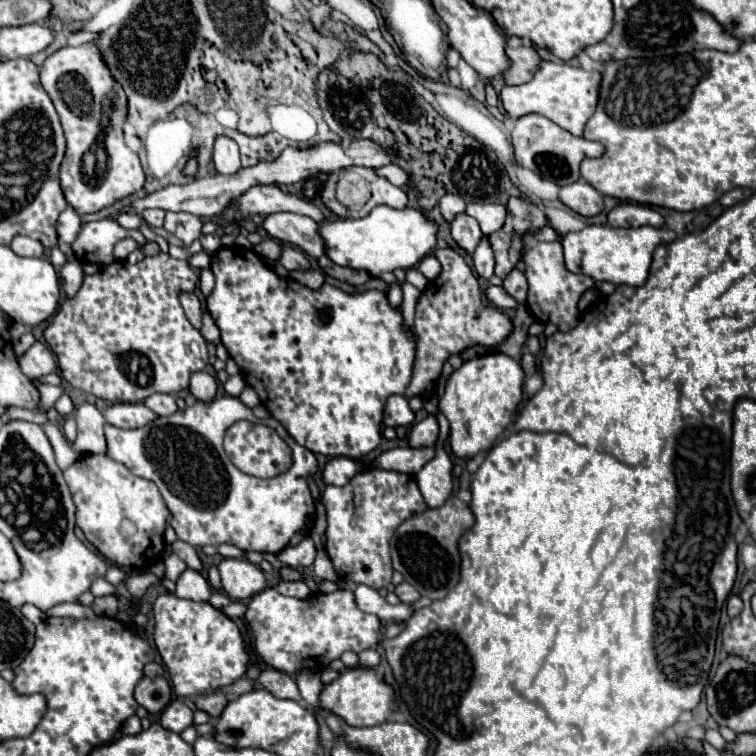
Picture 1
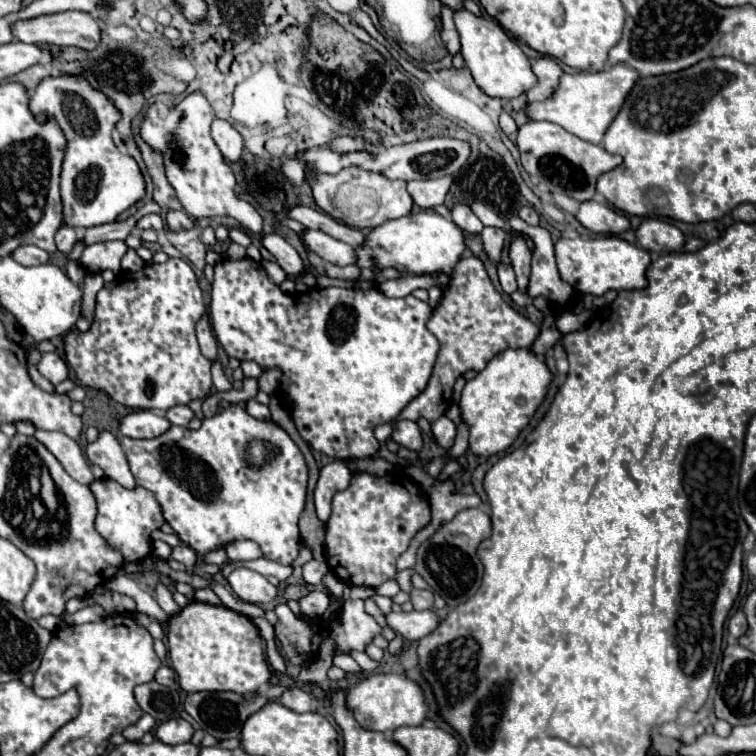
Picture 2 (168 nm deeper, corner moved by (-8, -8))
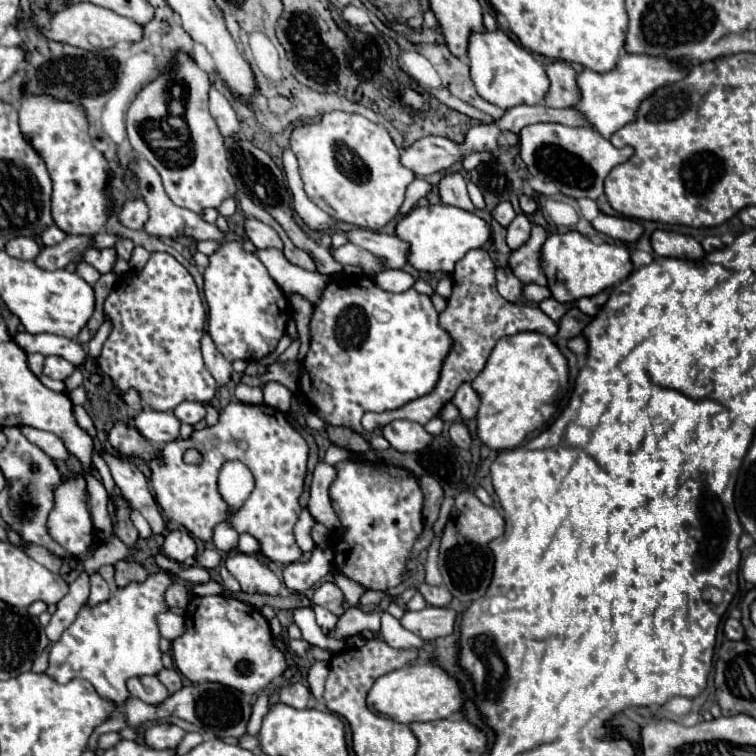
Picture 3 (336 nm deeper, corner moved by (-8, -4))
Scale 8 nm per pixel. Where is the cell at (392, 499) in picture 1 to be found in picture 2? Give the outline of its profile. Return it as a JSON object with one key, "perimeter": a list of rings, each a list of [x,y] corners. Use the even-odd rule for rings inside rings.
{"perimeter":[[[354,473],[350,487],[344,489],[344,491],[340,491],[340,493],[336,493],[334,499],[332,499],[332,515],[330,515],[328,523],[326,523],[326,559],[328,559],[328,565],[330,565],[332,573],[334,573],[342,583],[346,583],[346,585],[378,587],[380,583],[384,583],[384,581],[396,577],[396,559],[408,549],[412,535],[414,535],[416,531],[420,531],[424,525],[428,525],[428,523],[430,523],[430,505],[428,505],[428,499],[426,499],[424,489],[422,489],[418,483],[414,483],[412,479],[408,479],[406,475],[400,475],[400,473],[388,473],[388,475],[382,475],[382,477],[370,475],[370,473]]]}

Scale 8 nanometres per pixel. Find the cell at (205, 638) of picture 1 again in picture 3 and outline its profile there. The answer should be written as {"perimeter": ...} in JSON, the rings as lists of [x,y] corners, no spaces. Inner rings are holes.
{"perimeter":[[[194,597],[186,611],[186,633],[172,641],[176,669],[192,683],[222,683],[248,695],[262,693],[286,671],[286,657],[274,645],[268,619],[252,605],[234,597]]]}

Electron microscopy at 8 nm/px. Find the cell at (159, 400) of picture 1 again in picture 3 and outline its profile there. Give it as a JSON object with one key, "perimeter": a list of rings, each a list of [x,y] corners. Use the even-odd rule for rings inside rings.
{"perimeter":[[[180,403],[174,409],[174,415],[188,425],[196,425],[198,421],[202,421],[206,417],[206,407],[202,403]]]}

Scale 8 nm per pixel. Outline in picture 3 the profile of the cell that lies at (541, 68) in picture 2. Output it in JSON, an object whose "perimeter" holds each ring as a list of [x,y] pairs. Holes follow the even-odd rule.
{"perimeter":[[[554,61],[546,65],[546,73],[552,85],[544,99],[544,105],[556,107],[556,109],[576,107],[576,103],[580,101],[580,89],[576,83],[578,73],[564,61]]]}

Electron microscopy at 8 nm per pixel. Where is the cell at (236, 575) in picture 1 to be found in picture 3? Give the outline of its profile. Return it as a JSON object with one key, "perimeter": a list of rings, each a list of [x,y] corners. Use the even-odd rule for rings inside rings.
{"perimeter":[[[236,553],[234,557],[226,559],[226,569],[240,583],[244,593],[250,593],[250,595],[252,593],[278,595],[280,589],[282,589],[282,581],[256,555]]]}

